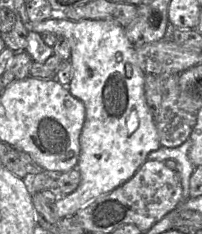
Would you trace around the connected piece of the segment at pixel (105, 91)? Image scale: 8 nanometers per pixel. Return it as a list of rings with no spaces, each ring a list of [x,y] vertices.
[[[50,18],[36,23],[28,22],[25,27],[28,31],[39,34],[53,33],[68,41],[71,49],[69,60],[72,66],[72,79],[67,88],[75,98],[83,102],[86,108],[85,122],[80,136],[80,156],[76,166],[80,173],[80,184],[70,194],[64,195],[60,191],[59,199],[53,203],[56,215],[64,218],[75,215],[101,195],[129,180],[148,159],[149,153],[157,150],[161,144],[145,97],[146,73],[139,64],[136,46],[129,41],[122,26],[105,20],[72,21]]]

